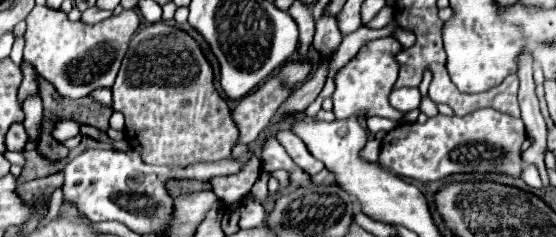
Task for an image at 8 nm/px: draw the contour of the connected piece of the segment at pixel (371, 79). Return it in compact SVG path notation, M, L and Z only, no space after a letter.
M380 38L369 41L356 58L350 60L338 74L336 74L336 92L332 94L334 100L334 116L336 118L350 118L358 110L368 110L368 116L384 116L394 122L402 118L402 113L394 110L388 104L388 94L392 90L392 84L398 78L398 64L394 60L394 54L400 50L400 44L394 38Z

